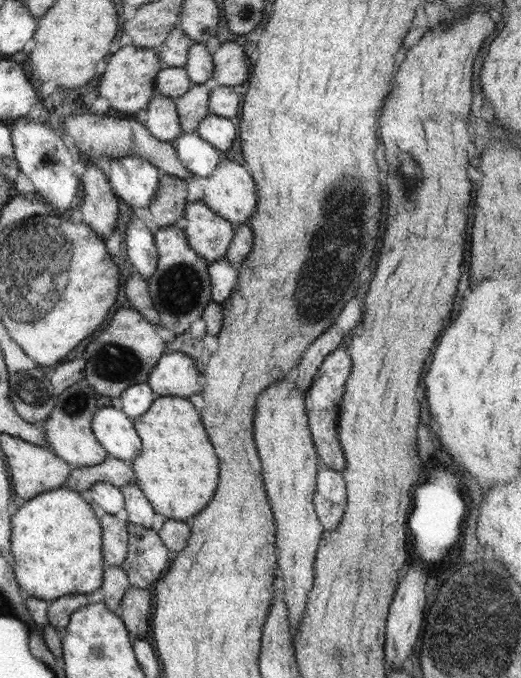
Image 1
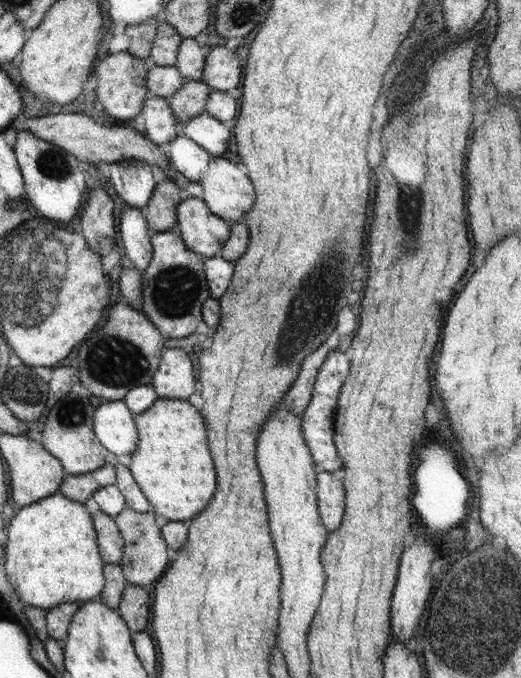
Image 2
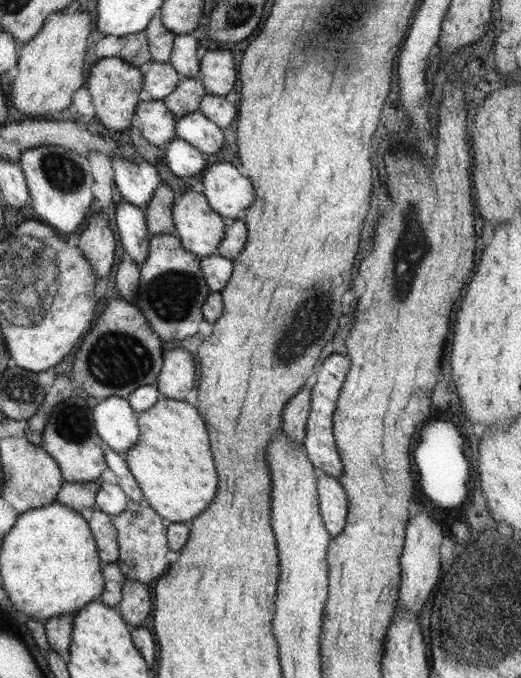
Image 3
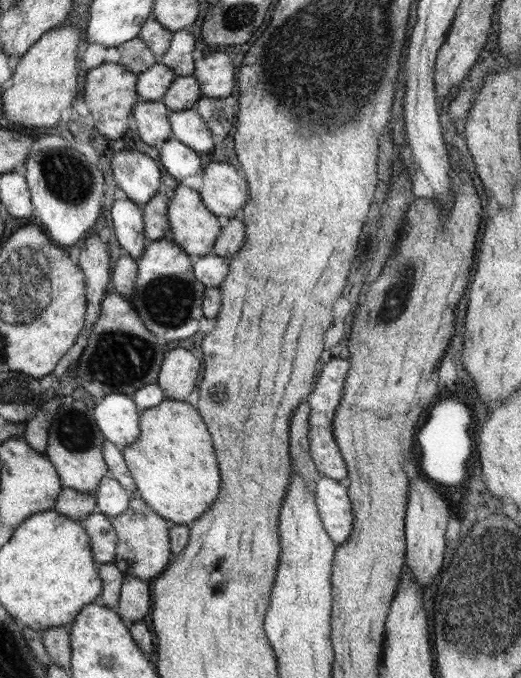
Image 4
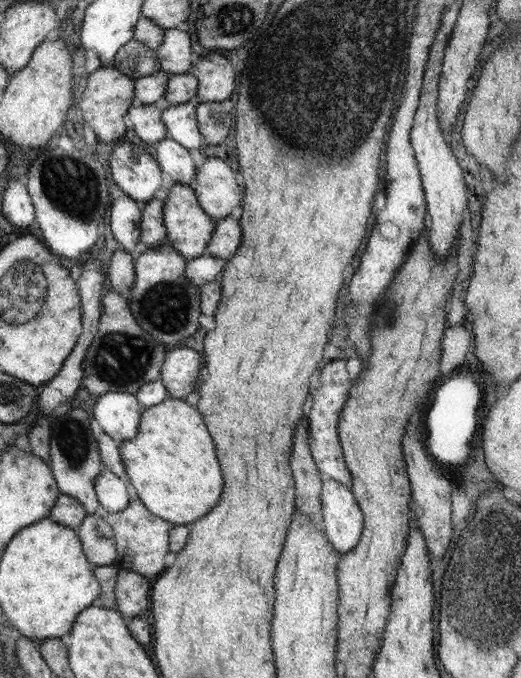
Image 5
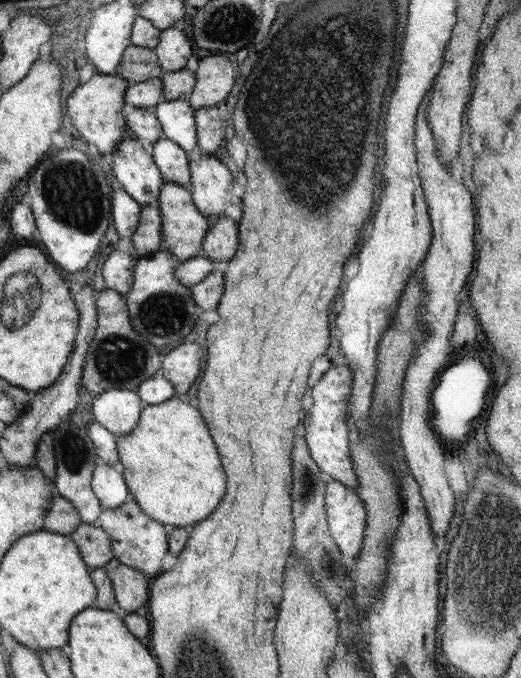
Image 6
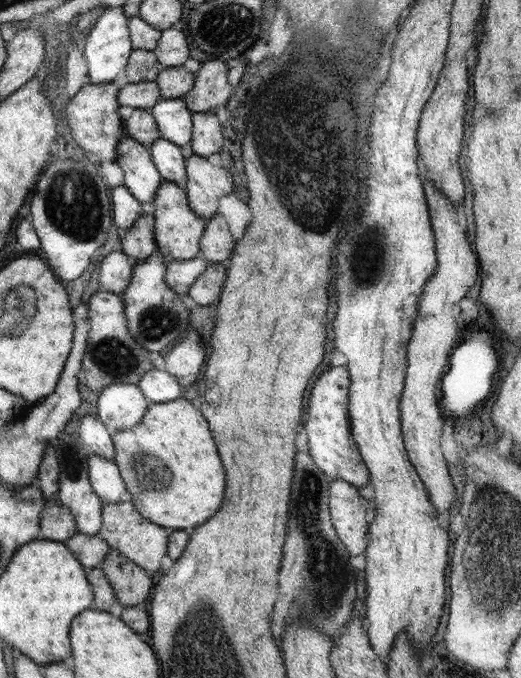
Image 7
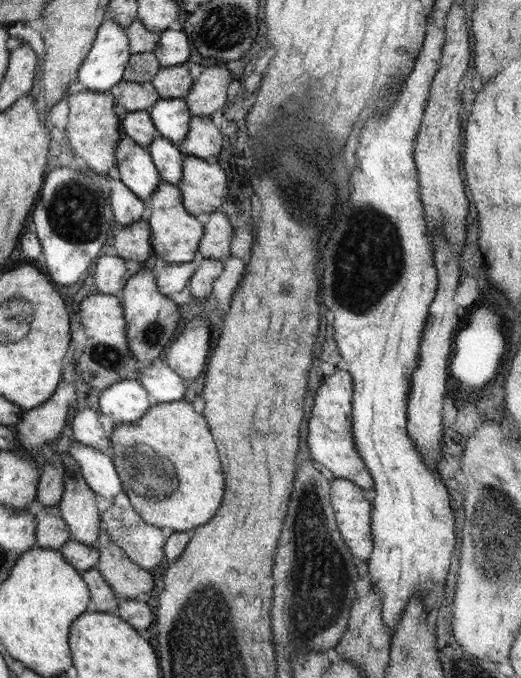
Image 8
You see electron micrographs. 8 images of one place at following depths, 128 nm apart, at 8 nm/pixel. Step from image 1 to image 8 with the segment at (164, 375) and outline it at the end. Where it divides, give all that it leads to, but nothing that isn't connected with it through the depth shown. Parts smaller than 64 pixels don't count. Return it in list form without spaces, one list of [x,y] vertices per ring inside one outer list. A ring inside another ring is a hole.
[[[204,315],[194,318],[166,348],[165,363],[187,382],[200,376],[206,366],[210,352],[210,324]]]

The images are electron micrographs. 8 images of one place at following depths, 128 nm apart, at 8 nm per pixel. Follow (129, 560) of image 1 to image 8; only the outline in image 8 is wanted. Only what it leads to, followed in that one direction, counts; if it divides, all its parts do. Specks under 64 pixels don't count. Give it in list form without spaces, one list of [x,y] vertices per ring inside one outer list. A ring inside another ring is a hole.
[[[111,505],[101,512],[101,522],[116,543],[136,564],[149,570],[164,558],[164,530],[148,524],[133,508]]]

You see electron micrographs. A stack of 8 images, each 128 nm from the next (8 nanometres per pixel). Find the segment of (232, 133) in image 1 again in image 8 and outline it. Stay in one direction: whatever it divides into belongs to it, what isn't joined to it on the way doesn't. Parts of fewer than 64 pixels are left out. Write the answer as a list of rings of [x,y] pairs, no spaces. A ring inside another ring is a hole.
[[[159,98],[148,111],[161,136],[179,147],[188,134],[193,117],[187,102],[184,99]]]

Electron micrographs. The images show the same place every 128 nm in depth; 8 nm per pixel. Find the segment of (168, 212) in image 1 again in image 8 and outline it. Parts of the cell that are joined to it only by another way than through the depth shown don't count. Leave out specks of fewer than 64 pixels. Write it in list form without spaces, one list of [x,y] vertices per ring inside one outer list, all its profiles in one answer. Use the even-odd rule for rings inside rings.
[[[140,219],[138,222],[114,229],[113,245],[117,255],[124,260],[144,262],[154,255],[151,246],[151,228],[149,222]]]

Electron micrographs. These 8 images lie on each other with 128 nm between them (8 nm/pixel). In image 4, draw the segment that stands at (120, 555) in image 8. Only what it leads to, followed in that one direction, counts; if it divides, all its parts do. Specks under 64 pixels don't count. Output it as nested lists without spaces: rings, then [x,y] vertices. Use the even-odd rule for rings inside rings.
[[[125,576],[115,611],[127,622],[142,621],[150,612],[150,591],[148,581]]]

